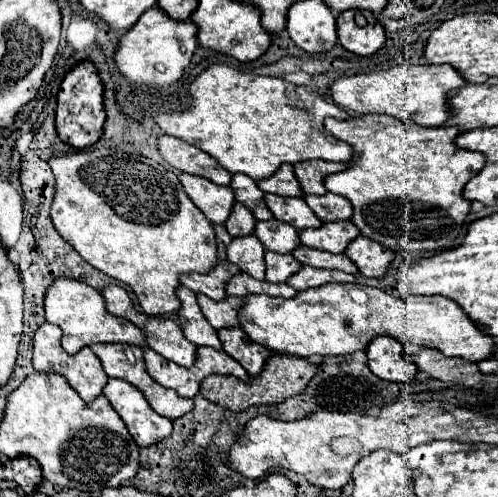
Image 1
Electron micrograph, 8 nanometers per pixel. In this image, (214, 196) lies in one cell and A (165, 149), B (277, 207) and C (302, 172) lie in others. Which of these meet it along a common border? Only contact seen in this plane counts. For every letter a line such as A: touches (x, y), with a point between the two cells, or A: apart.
A: touches (204, 178)
B: apart
C: apart

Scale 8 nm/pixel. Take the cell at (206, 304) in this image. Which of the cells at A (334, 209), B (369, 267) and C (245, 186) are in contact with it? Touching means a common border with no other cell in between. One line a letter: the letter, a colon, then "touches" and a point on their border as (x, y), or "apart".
A: apart
B: apart
C: apart

